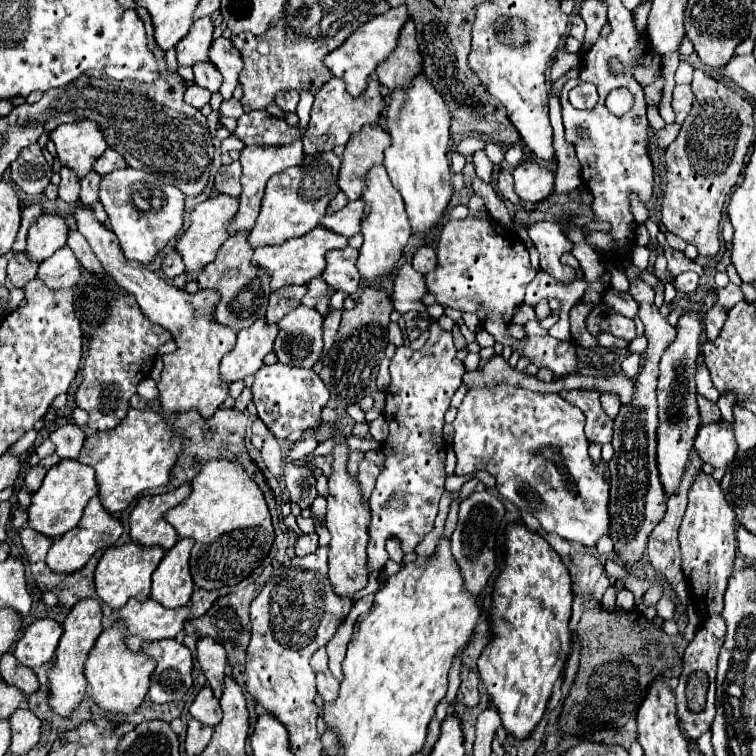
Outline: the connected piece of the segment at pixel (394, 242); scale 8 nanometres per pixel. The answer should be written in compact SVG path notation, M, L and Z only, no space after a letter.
M376 165L366 173L366 189L360 199L364 201L364 217L360 221L360 225L362 225L360 233L364 237L364 243L360 247L358 271L364 279L374 281L374 279L388 275L396 267L412 229L408 223L402 195L392 187L384 165Z

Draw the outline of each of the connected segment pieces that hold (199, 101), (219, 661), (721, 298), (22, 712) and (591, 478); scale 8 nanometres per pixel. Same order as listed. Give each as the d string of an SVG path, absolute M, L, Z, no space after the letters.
M190 85L184 93L184 101L196 109L202 109L210 101L210 93L198 85Z
M200 637L196 643L196 659L206 675L212 691L216 697L222 695L224 687L224 673L226 673L226 651L220 643L210 637Z
M730 283L728 287L718 289L718 305L722 305L724 309L732 309L738 301L744 301L744 295L738 285Z
M16 709L8 721L12 729L10 753L28 753L40 741L40 719L30 709Z
M498 385L494 389L470 389L466 393L462 405L458 407L458 415L452 421L452 427L454 427L454 453L456 453L456 471L454 473L456 475L472 475L476 471L488 471L490 475L496 477L496 489L500 491L500 495L506 497L508 501L512 501L518 509L524 509L530 515L534 515L540 521L540 525L546 533L558 533L560 537L564 537L568 541L578 541L588 549L596 547L596 543L602 535L608 535L608 527L610 527L610 517L608 517L610 487L602 479L602 471L604 471L606 465L602 463L598 469L592 467L592 461L588 457L588 441L586 441L586 435L584 435L584 413L578 407L570 405L568 401L564 401L556 393L532 393L532 391L522 389L522 387Z

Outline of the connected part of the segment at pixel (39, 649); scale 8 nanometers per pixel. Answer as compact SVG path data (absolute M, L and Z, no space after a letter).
M38 619L26 631L16 643L14 657L30 669L46 665L52 661L58 641L62 637L62 627L54 619Z

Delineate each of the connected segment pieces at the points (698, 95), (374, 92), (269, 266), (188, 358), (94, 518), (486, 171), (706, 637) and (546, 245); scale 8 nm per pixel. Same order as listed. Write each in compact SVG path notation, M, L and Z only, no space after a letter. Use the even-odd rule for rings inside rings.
M696 69L692 79L692 93L694 103L692 109L682 123L678 137L668 145L664 159L666 159L666 191L660 205L660 221L666 231L682 237L686 243L698 247L700 255L714 257L720 251L720 219L726 195L732 191L740 177L740 169L744 165L744 157L748 153L750 143L754 141L754 111L750 101L734 93L730 87L722 85L720 81L712 79L704 71Z
M376 75L368 77L368 85L360 97L348 95L348 91L344 89L344 81L340 81L338 77L332 77L316 93L312 117L310 117L306 135L304 135L304 153L314 155L314 153L332 151L336 145L346 145L352 133L356 133L366 123L376 123L382 111L384 111L384 99L380 95Z
M318 225L316 229L308 231L304 237L296 237L282 245L266 245L256 249L252 255L252 263L270 275L270 291L276 291L276 289L282 289L284 285L306 285L310 279L322 275L324 263L326 263L324 255L330 249L342 249L346 245L348 245L346 237Z
M84 205L76 207L76 223L78 223L78 231L86 237L88 245L96 253L106 273L126 293L134 295L142 313L152 323L158 323L164 329L168 329L178 345L174 353L162 357L164 369L160 373L160 381L156 383L160 391L158 401L164 413L172 415L172 413L184 413L188 409L196 409L204 419L212 417L214 411L228 397L228 385L220 379L218 367L224 353L228 353L228 349L232 349L232 345L236 343L236 333L214 321L212 311L220 297L214 291L200 291L190 295L184 289L178 289L166 283L162 277L148 271L138 261L128 261L116 241L116 235L94 217L90 207L84 207Z
M92 497L92 501L88 501L86 509L84 509L84 517L80 519L80 525L68 533L64 533L64 537L54 539L48 555L46 555L46 563L52 571L56 573L74 573L80 571L88 559L102 547L112 547L122 535L122 523L112 517L106 509L102 509L102 503L98 501L98 497Z
M476 151L474 153L474 165L476 165L476 175L482 179L482 181L490 181L490 175L492 175L492 161L486 157L484 151Z
M700 473L688 493L688 509L680 525L680 553L682 553L682 571L690 587L690 603L694 603L694 609L700 613L702 623L700 629L696 631L694 641L686 647L684 651L684 665L682 665L682 675L680 683L674 689L676 695L676 709L678 709L678 719L684 723L688 739L696 741L702 733L710 731L712 717L714 717L714 679L716 679L716 661L718 661L718 651L724 641L726 625L722 619L722 609L724 609L724 591L728 577L732 575L734 559L736 559L736 521L734 521L734 511L724 499L724 491L718 481L712 479L708 473ZM694 671L706 671L710 679L708 687L708 703L702 713L692 713L688 709L686 701L686 679Z
M538 221L528 225L526 229L528 229L528 237L538 249L540 269L550 273L558 281L564 281L564 283L574 281L576 271L560 263L560 255L572 251L572 243L566 237L566 233L560 229L560 225L550 221Z

